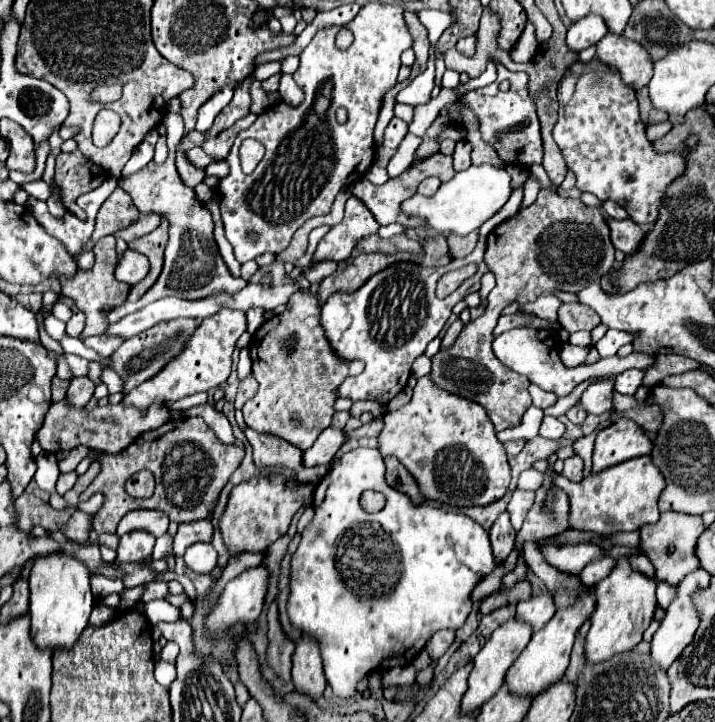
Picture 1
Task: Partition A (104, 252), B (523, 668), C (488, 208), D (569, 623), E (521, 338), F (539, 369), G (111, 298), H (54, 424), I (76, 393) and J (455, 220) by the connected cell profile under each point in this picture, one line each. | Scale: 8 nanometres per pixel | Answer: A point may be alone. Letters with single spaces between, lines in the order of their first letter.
A G
B D
C J
E F
H
I

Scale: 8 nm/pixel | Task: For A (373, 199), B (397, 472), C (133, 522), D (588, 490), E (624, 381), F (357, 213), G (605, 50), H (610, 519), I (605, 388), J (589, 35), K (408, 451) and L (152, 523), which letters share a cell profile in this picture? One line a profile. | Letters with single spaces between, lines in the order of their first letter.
A
B
C L
D H
E
F
G
I
J
K

